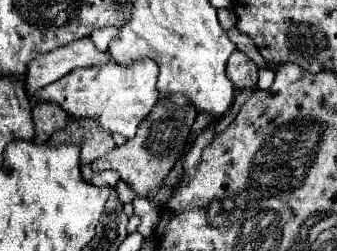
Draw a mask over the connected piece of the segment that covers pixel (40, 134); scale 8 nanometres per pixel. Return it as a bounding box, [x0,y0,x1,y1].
[31,101,67,143]

